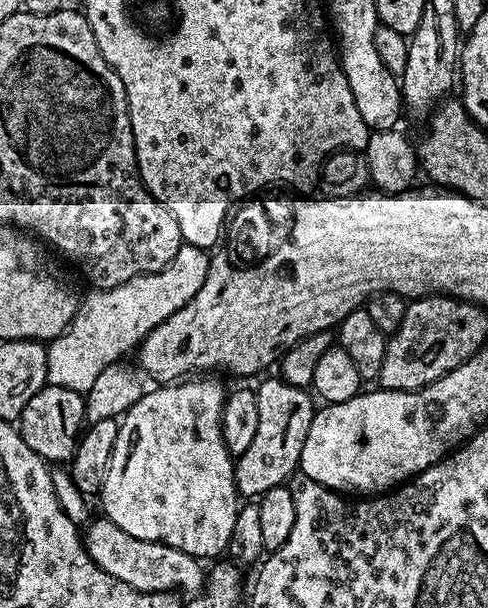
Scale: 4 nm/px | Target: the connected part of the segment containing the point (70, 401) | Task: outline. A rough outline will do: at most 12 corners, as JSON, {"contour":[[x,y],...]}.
{"contour":[[45,385],[17,429],[44,462],[67,464],[79,447],[87,400]]}

